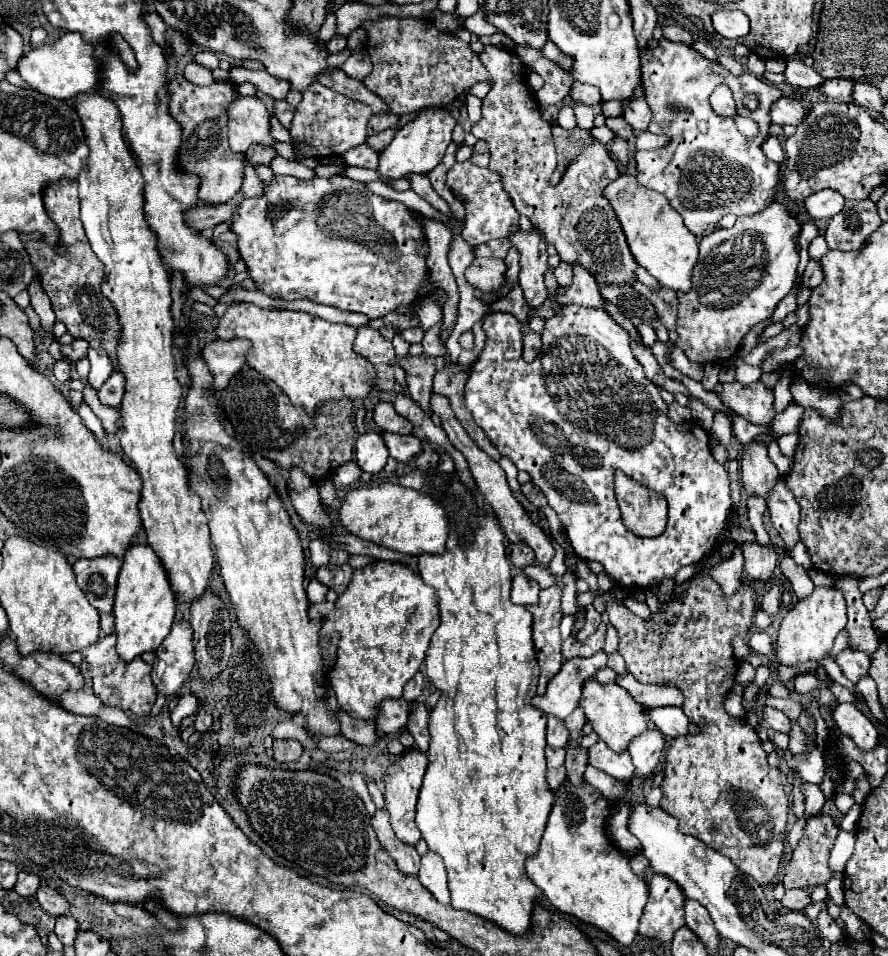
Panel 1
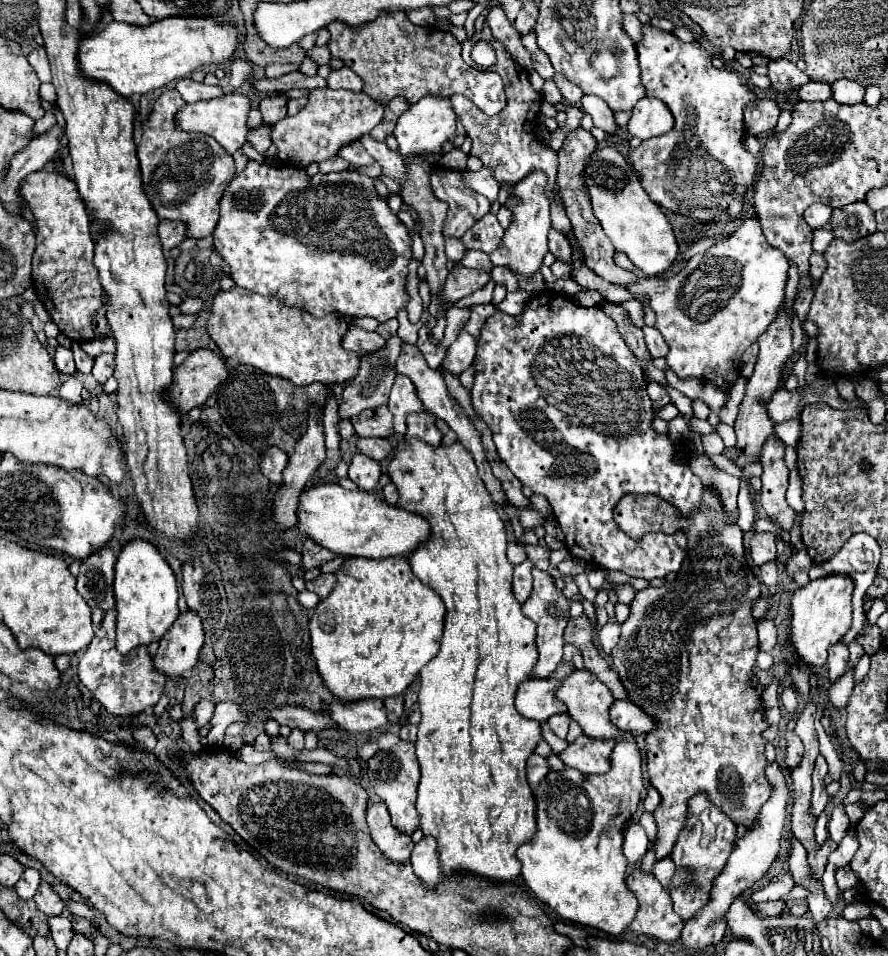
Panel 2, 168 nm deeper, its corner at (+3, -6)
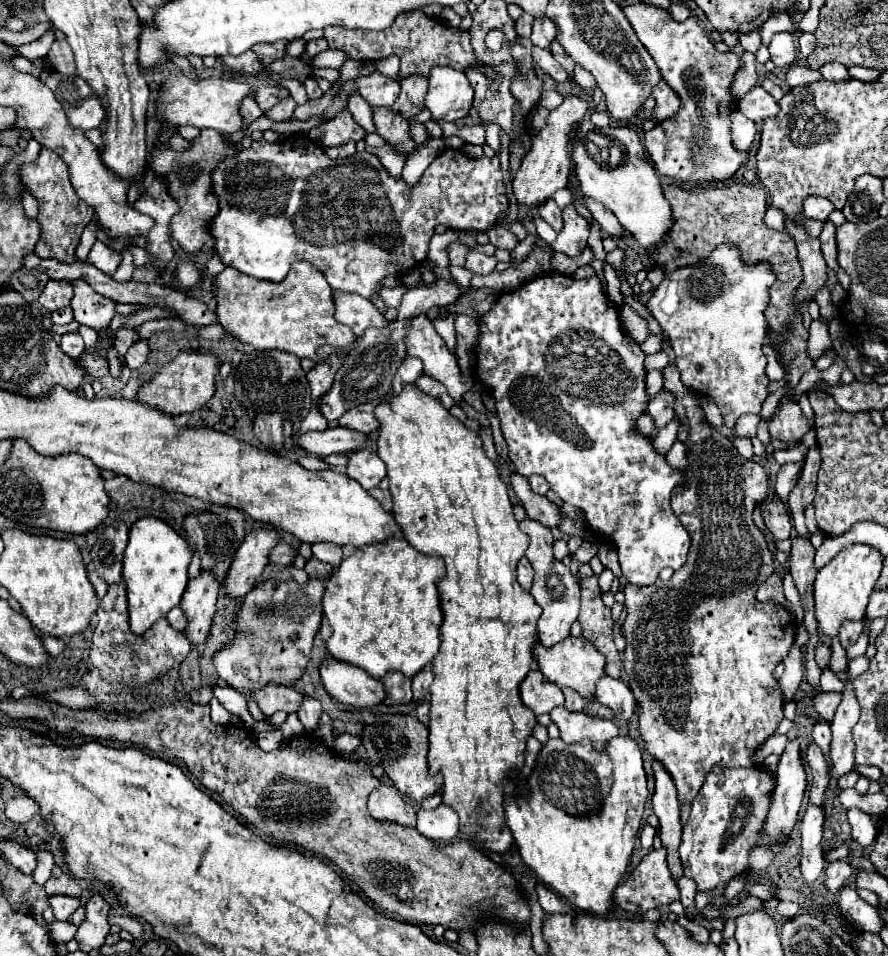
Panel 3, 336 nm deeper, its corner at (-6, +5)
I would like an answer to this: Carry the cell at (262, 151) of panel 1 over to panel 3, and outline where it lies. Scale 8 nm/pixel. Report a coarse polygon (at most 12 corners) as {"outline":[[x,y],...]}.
{"outline":[[288,96],[266,116],[272,120],[290,120],[296,102]]}

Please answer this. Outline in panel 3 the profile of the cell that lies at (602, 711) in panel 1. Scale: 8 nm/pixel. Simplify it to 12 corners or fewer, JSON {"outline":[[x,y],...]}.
{"outline":[[568,636],[534,658],[560,688],[594,698],[604,658],[584,636]]}

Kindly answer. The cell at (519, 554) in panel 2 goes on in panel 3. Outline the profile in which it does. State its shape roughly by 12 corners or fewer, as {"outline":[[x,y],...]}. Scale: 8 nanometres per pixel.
{"outline":[[532,518],[526,558],[530,594],[542,608],[536,632],[550,648],[570,636],[580,586],[552,554],[550,528]]}

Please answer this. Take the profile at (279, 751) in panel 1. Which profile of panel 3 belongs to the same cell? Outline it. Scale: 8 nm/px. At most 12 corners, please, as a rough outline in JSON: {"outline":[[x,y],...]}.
{"outline":[[304,694],[298,718],[306,730],[318,726],[322,706]]}

